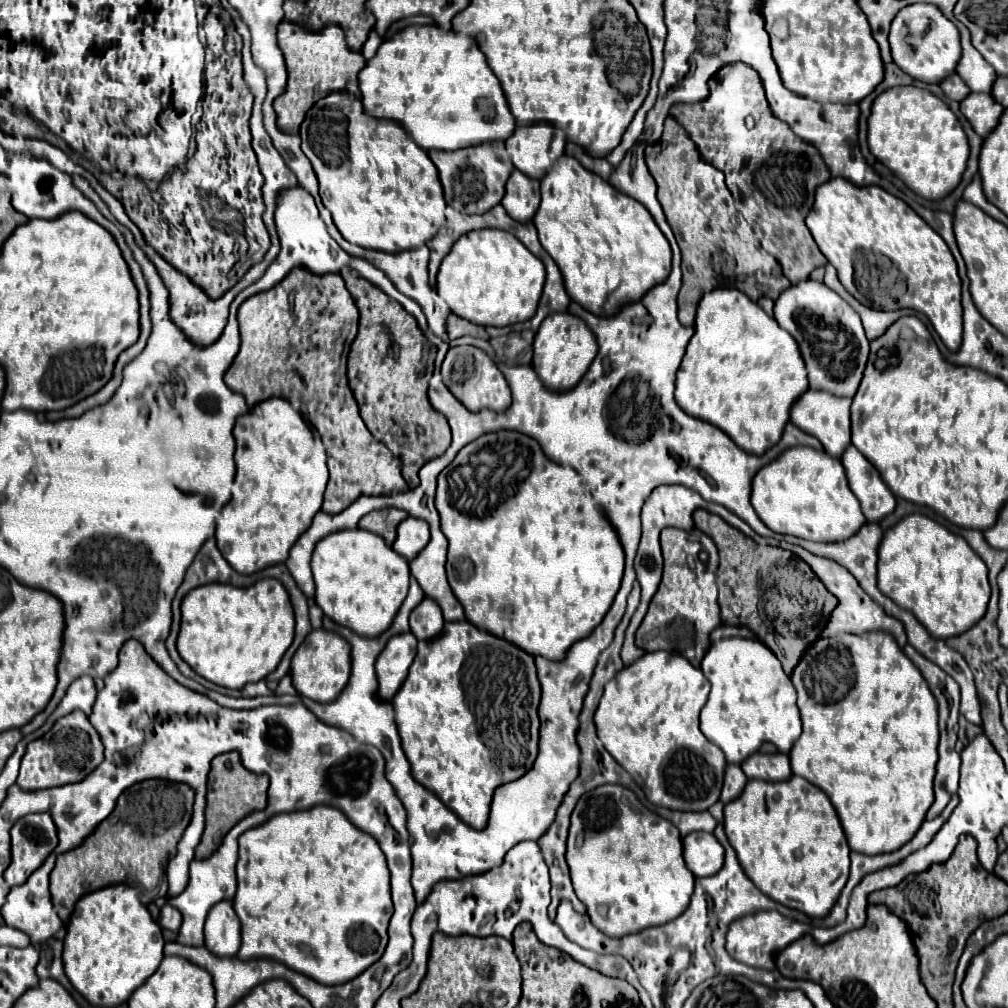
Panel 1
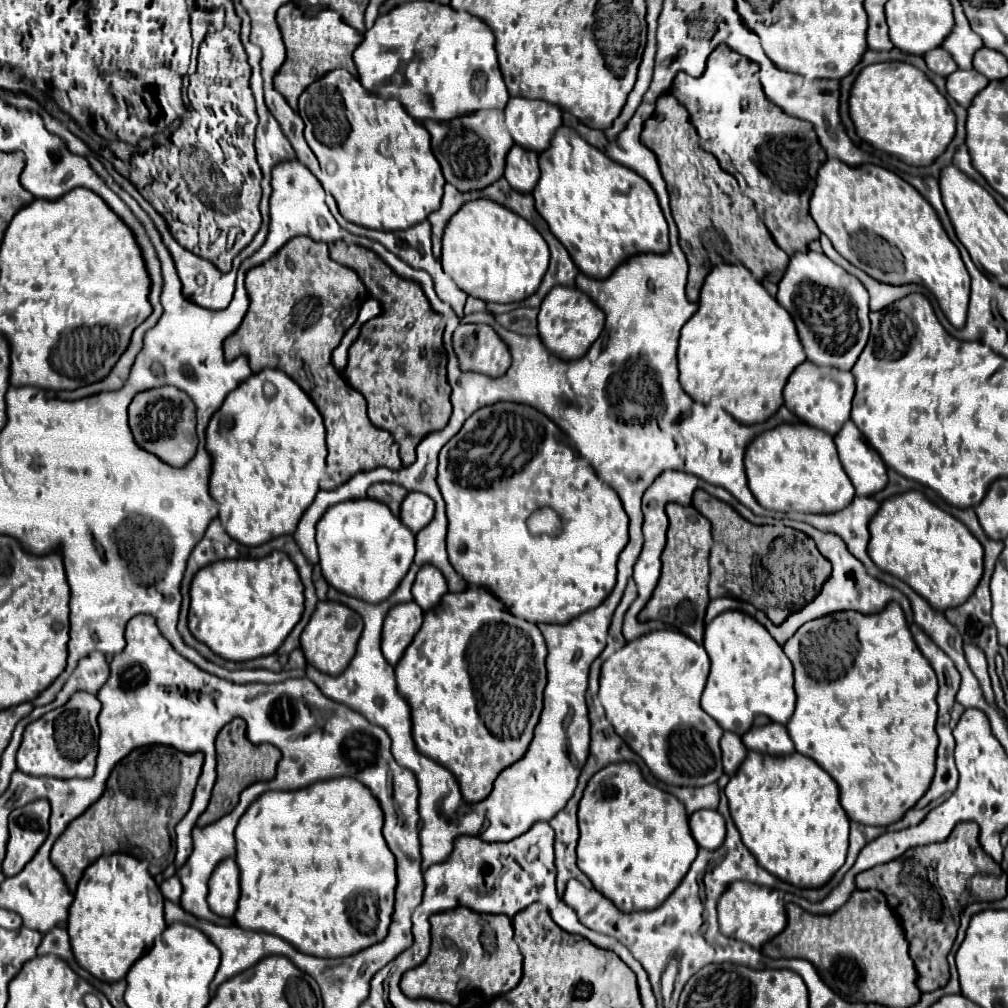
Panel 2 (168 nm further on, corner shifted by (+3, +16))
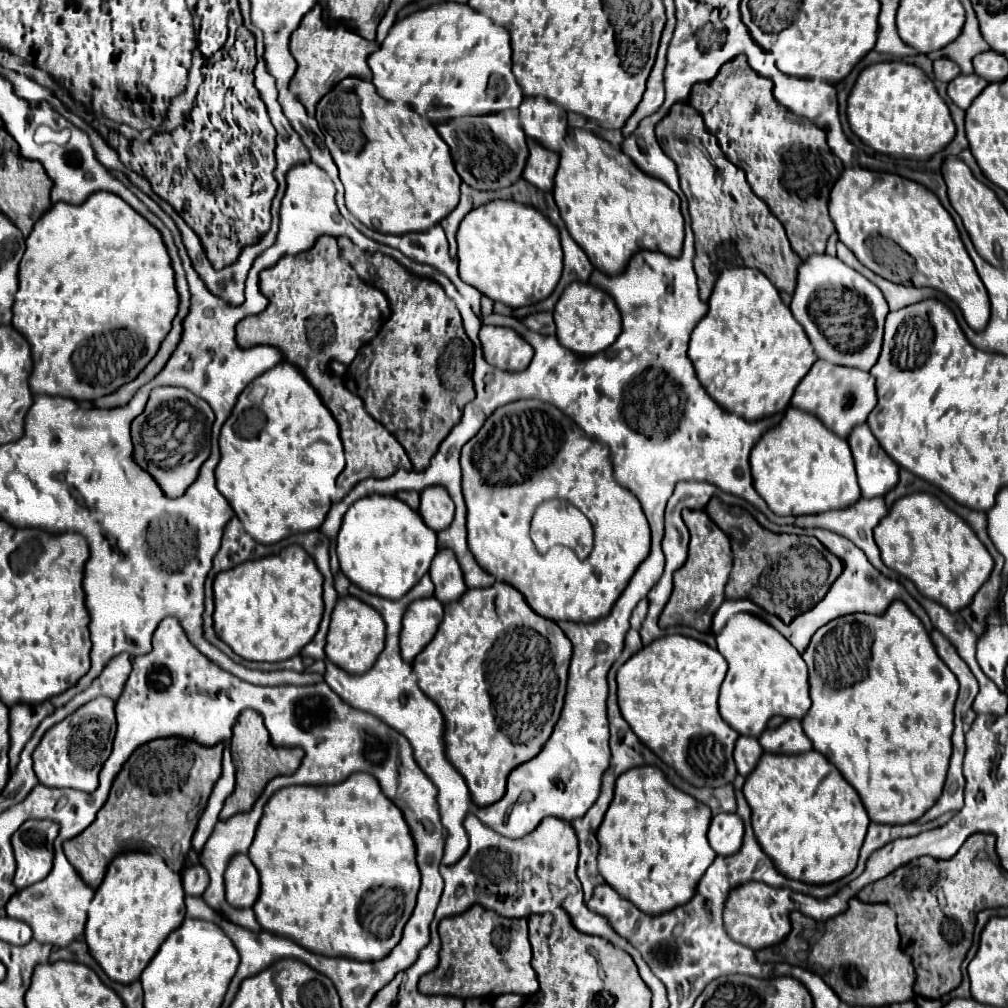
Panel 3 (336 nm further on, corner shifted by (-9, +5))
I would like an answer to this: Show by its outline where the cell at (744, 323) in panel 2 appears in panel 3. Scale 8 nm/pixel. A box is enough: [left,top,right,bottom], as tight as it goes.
[689,267,817,421]

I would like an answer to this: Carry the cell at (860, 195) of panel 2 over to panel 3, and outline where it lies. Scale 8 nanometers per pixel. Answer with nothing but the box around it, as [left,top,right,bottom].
[829,167,989,331]

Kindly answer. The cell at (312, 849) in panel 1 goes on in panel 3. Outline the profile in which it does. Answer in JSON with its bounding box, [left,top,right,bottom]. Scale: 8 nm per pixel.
[249,773,421,961]

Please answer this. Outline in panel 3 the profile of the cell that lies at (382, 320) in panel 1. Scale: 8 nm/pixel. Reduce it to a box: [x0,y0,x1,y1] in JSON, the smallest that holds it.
[343,253,469,471]

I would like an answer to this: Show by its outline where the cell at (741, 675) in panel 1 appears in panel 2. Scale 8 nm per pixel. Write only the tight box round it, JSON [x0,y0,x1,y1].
[701,610,795,736]

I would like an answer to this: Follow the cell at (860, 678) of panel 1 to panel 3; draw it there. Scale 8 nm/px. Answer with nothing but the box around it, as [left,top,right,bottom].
[803,601,959,823]

